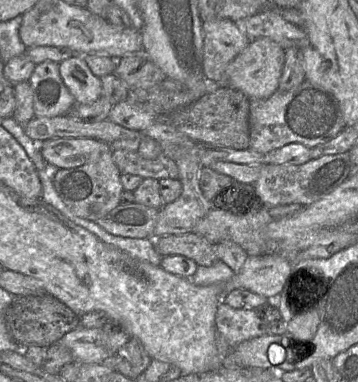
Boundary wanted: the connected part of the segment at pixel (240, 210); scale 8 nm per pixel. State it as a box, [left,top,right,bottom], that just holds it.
[211,181,263,215]

